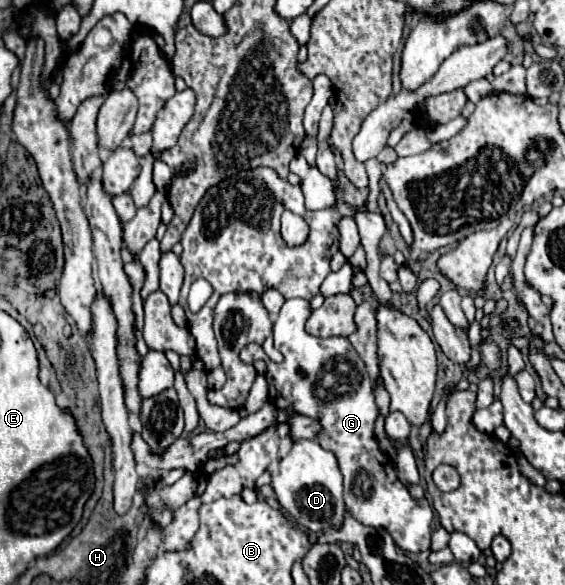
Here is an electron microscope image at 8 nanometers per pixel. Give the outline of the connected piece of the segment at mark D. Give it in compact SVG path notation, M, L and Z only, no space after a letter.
M294 441L290 453L278 463L278 473L272 477L272 487L282 509L288 511L296 519L298 527L306 529L308 533L338 527L346 515L342 499L342 475L336 457L330 451L324 451L318 441Z

